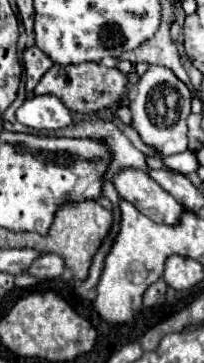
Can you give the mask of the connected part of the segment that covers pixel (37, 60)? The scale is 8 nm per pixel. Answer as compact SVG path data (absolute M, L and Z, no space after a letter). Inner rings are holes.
M29 47L23 53L23 65L25 65L25 75L27 75L27 91L31 93L39 79L51 69L53 61L43 57L43 53L37 47Z

